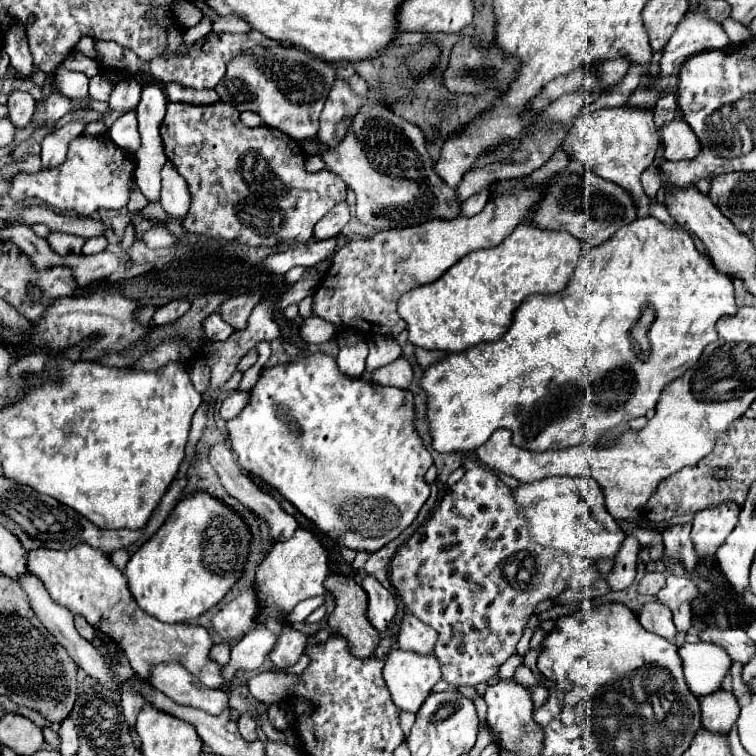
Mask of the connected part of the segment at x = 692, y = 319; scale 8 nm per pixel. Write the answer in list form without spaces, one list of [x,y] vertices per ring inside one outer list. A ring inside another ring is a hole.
[[[642,217],[636,219],[634,223],[628,223],[628,227],[622,227],[620,231],[616,231],[616,235],[612,239],[608,239],[606,243],[602,243],[600,247],[592,247],[588,249],[586,255],[582,255],[580,265],[576,267],[570,285],[556,293],[556,295],[530,295],[524,299],[522,307],[516,309],[516,319],[512,321],[510,329],[506,331],[506,335],[498,341],[492,343],[480,343],[472,349],[466,349],[462,353],[452,353],[440,361],[436,361],[434,365],[426,367],[420,379],[420,387],[426,393],[426,417],[428,417],[428,429],[432,435],[432,447],[438,453],[452,453],[452,451],[476,451],[484,441],[488,441],[488,437],[500,429],[506,427],[512,431],[512,443],[516,447],[522,449],[530,449],[530,451],[546,451],[546,449],[564,449],[564,447],[572,447],[578,445],[586,439],[596,439],[600,437],[606,429],[618,425],[618,423],[626,423],[634,417],[646,415],[648,409],[656,407],[656,401],[662,393],[662,389],[672,383],[676,377],[684,375],[686,369],[690,369],[702,355],[704,347],[712,341],[718,339],[716,333],[716,321],[724,315],[734,315],[738,311],[736,303],[734,303],[734,287],[732,287],[732,277],[720,273],[712,261],[708,257],[704,257],[702,253],[696,251],[692,237],[688,235],[688,231],[676,231],[670,229],[668,225],[656,221],[654,217]],[[644,307],[652,307],[654,309],[654,323],[650,327],[648,339],[650,339],[650,349],[648,349],[648,359],[646,355],[642,357],[640,353],[636,353],[636,349],[632,349],[634,341],[630,337],[630,329],[632,325],[640,319]]]

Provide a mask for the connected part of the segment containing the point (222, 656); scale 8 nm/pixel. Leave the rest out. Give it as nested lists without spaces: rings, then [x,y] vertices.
[[[228,643],[214,645],[214,651],[210,653],[210,659],[212,659],[212,661],[216,661],[216,663],[226,665],[226,663],[230,661],[230,645],[228,645]]]

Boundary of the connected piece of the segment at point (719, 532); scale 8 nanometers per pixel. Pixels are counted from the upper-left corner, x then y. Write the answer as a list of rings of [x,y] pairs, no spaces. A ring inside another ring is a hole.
[[[724,503],[720,507],[698,511],[692,521],[692,543],[700,559],[714,557],[716,549],[728,533],[736,527],[740,507],[736,503]]]

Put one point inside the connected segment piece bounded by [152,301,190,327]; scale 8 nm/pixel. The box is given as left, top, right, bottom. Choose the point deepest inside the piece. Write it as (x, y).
(175, 310)

